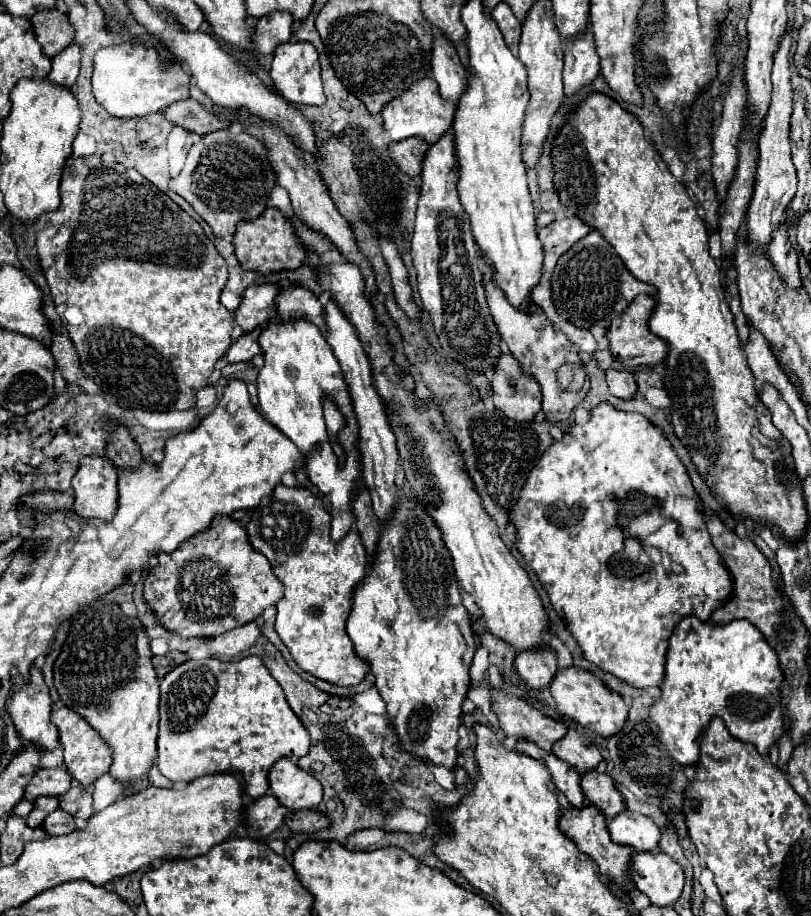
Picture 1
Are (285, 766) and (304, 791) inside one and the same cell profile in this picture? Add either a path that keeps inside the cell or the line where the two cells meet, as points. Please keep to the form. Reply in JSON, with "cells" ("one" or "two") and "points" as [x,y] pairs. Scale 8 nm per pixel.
{"cells":"one","points":[[287,783]]}

